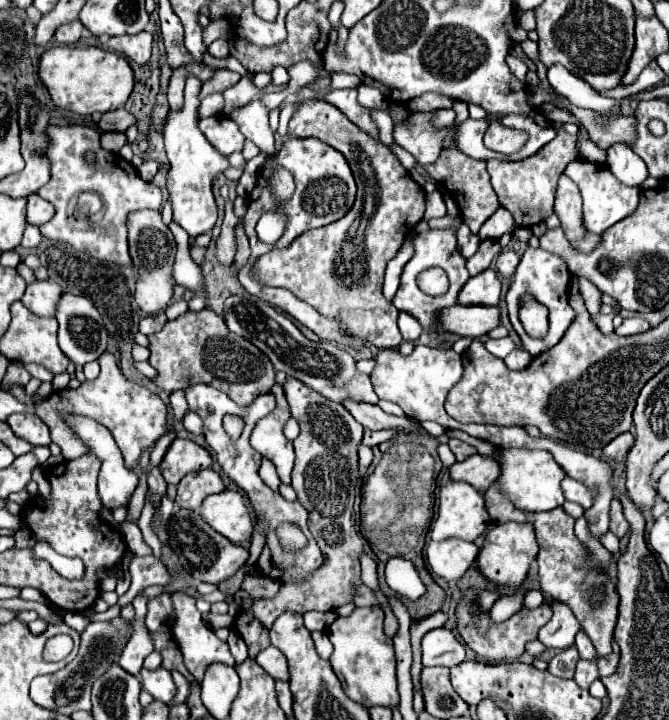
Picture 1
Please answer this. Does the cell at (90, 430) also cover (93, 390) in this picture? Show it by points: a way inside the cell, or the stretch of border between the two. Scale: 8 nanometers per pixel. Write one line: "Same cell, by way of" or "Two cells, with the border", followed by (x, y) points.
Two cells, with the border (64, 412), (90, 417), (91, 419), (94, 419), (95, 421), (102, 423), (113, 434), (113, 439), (115, 439), (115, 443)

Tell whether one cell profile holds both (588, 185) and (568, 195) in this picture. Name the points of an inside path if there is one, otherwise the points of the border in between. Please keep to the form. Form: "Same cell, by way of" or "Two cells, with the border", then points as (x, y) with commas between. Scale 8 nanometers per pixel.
Two cells, with the border (563, 175), (568, 176), (572, 180), (582, 195), (582, 222), (586, 230), (589, 230), (592, 234), (600, 234)

